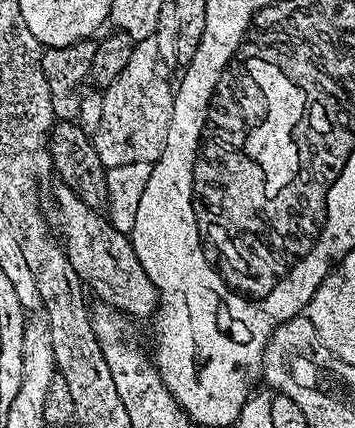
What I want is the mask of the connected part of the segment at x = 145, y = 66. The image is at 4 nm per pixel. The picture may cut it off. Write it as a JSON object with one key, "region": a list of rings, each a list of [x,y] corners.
{"region":[[[155,36],[135,42],[130,63],[122,75],[103,90],[102,119],[94,136],[98,159],[105,169],[122,167],[126,163],[156,162],[162,155],[172,118],[173,86],[160,74],[162,62]]]}

